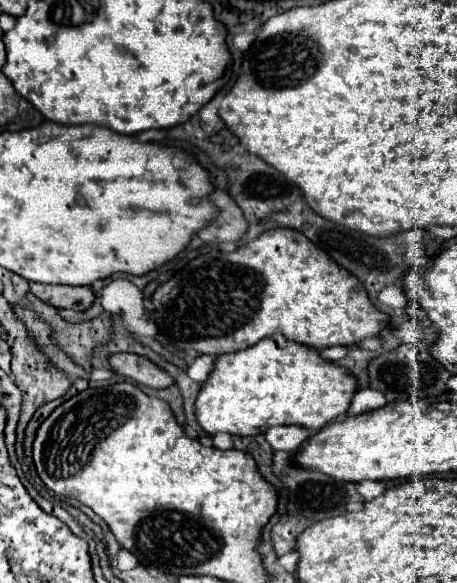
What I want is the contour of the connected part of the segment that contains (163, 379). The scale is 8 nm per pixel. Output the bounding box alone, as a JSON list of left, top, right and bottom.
[110,354,174,388]

